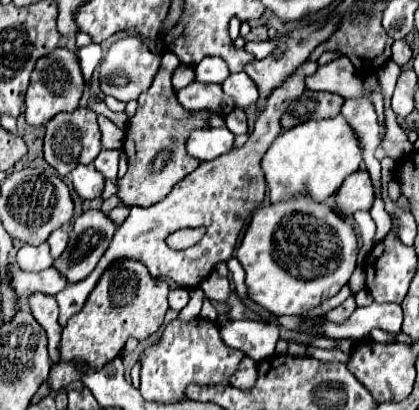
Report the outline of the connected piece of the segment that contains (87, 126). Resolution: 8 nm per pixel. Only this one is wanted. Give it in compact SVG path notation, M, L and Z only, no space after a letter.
M79 107L79 109L71 111L71 113L59 113L59 115L55 115L45 125L45 137L43 137L43 155L45 155L45 161L53 169L57 169L59 177L63 179L79 163L83 163L83 165L93 163L93 159L101 151L99 137L101 137L101 133L99 133L99 127L97 127L97 113L95 111Z

